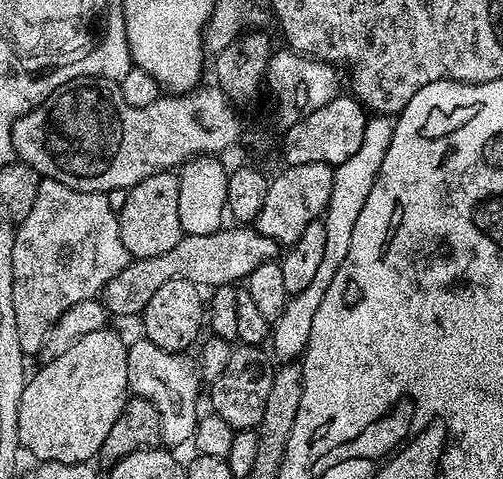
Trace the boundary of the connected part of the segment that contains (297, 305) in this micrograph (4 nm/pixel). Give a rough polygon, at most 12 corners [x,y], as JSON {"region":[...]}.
{"region":[[371,116],[356,155],[334,169],[321,218],[328,240],[312,283],[287,300],[269,344],[279,362],[306,351],[356,218],[392,143]]}

